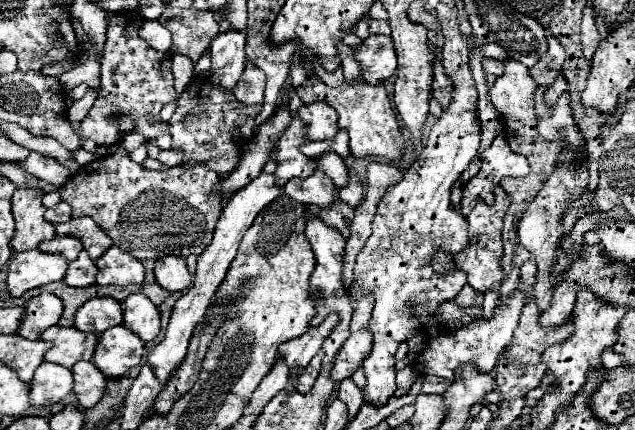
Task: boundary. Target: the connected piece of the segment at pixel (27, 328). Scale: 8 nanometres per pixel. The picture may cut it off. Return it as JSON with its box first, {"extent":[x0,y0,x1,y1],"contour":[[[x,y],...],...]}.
{"extent":[17,293,63,339],"contour":[[[41,293],[27,303],[27,313],[17,333],[21,333],[21,337],[39,339],[39,335],[49,325],[59,323],[61,315],[63,315],[63,301],[51,293]]]}

